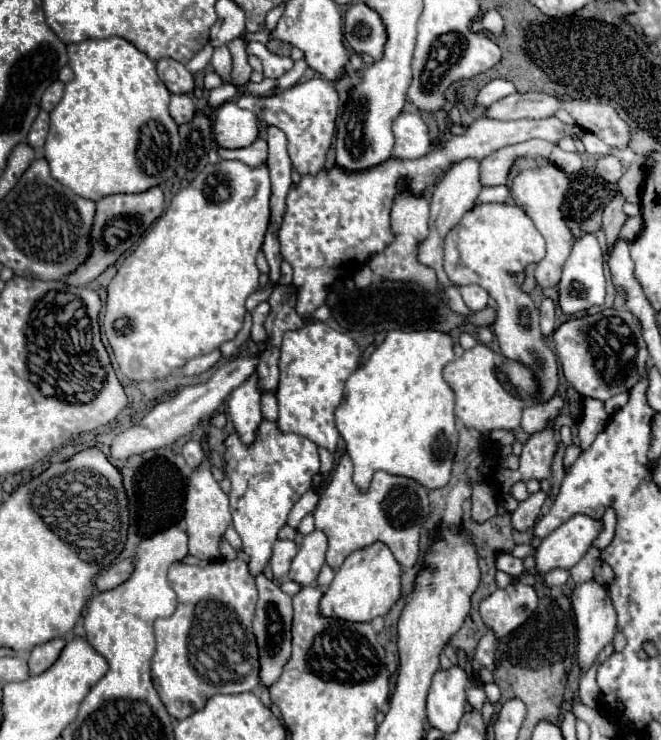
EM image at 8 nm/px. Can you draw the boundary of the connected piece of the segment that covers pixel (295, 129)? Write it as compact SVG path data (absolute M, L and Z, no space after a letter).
M313 77L309 81L297 83L295 87L283 93L269 97L255 97L251 93L241 93L237 97L237 105L253 111L261 121L279 127L287 135L287 151L293 169L299 175L317 175L325 167L325 155L335 135L337 105L339 105L339 95L333 83L329 83L323 77Z

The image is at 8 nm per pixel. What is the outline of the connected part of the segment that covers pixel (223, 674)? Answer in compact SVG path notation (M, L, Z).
M215 561L209 567L173 563L169 567L169 583L177 593L177 611L167 619L155 621L157 649L151 663L153 685L175 719L185 719L203 709L205 701L217 693L243 693L259 687L259 649L253 633L257 587L245 561Z

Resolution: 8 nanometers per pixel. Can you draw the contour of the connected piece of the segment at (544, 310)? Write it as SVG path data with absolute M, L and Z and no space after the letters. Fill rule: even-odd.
M545 297L541 301L539 311L541 311L541 331L543 331L543 335L551 335L553 329L555 329L555 303L549 297Z

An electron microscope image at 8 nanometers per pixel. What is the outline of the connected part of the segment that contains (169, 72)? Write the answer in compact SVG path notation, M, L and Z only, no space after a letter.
M159 59L157 73L171 93L191 93L195 89L193 75L187 67L175 59Z

